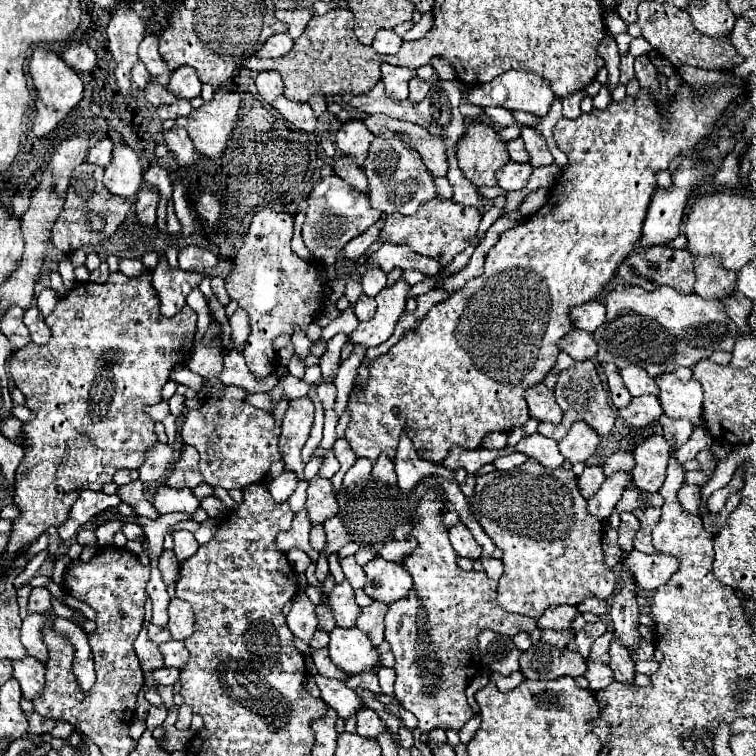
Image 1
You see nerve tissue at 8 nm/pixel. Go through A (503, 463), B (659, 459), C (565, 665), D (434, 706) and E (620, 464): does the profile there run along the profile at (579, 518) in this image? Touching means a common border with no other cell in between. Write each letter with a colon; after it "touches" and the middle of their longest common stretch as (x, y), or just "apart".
A: touches (513, 468)
B: apart
C: apart
D: touches (509, 610)
E: apart

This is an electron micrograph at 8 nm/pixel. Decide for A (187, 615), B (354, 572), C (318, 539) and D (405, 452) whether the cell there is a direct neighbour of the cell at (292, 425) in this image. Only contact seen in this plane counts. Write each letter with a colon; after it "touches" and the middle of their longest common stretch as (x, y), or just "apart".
A: apart
B: apart
C: apart
D: apart

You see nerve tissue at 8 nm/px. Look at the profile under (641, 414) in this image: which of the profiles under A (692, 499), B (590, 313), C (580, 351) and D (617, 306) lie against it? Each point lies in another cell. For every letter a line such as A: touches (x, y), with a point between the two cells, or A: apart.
A: apart
B: apart
C: apart
D: apart

